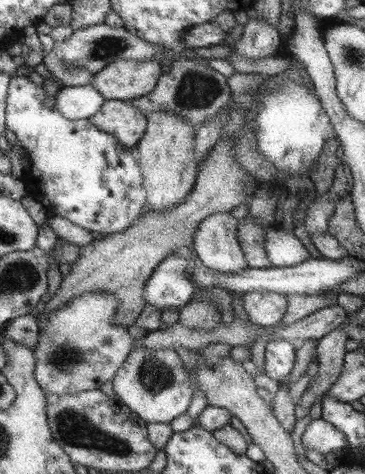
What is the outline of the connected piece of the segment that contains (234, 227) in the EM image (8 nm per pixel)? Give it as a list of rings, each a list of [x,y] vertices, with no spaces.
[[[230,211],[214,213],[202,220],[194,231],[193,246],[204,266],[222,273],[250,267],[238,242],[238,224],[240,221]]]

